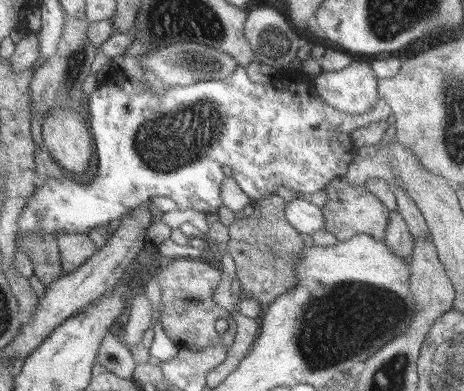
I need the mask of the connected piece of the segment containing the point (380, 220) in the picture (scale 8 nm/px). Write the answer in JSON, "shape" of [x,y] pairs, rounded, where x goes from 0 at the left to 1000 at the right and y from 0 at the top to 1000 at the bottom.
{"shape":[[[741,455],[718,458],[698,481],[707,501],[703,522],[692,532],[700,558],[700,588],[713,593],[731,619],[741,619],[769,598],[791,598],[830,614],[843,537],[793,483],[789,476],[754,476]]]}

